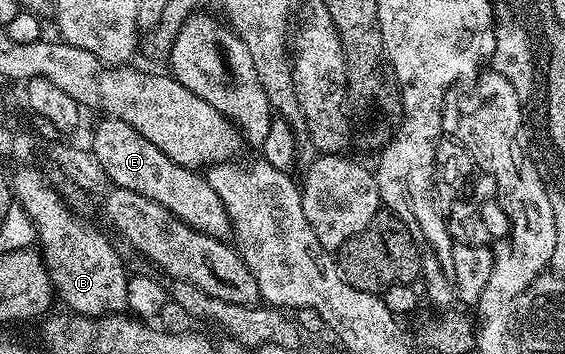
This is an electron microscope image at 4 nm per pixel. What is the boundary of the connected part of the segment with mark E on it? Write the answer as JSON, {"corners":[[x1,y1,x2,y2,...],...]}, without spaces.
{"corners":[[113,118,99,120,102,121,95,126,94,133,91,134,90,142,88,142,88,148,94,152,95,158,99,160,104,174,109,177,109,183,113,187,132,190,136,194,144,194,144,198,152,198,152,202,160,202,160,206,164,206,164,210,168,210,188,226,192,226,212,238,224,241,231,239,232,229,228,210,224,210,224,202,220,202,220,194,216,194,216,190,212,190,212,186,208,186,205,175,201,171,185,168,172,162,172,158,168,158,168,154,164,154,155,144,148,142,148,138,144,138,144,134,140,134,132,126,128,126,128,122]]}

